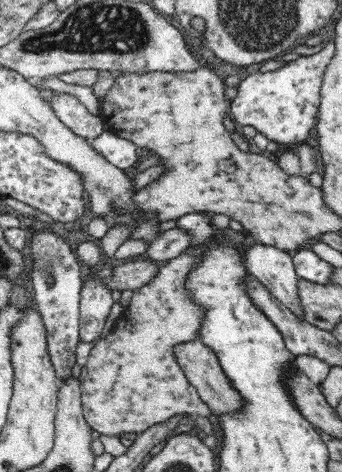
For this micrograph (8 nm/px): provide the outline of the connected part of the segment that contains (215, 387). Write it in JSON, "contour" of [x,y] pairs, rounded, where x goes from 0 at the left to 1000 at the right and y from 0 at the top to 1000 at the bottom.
{"contour":[[[588,720],[544,725],[541,729],[518,731],[512,754],[553,809],[585,835],[585,845],[614,864],[614,875],[652,881],[705,873],[716,850],[711,850],[699,828],[678,816],[673,801],[655,790],[620,737],[591,727]]]}

